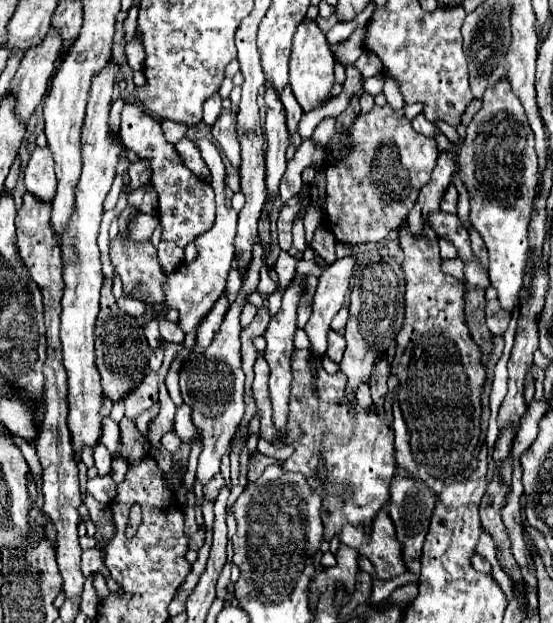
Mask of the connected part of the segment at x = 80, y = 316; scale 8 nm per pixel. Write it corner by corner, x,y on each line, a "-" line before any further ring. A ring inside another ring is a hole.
108,63
96,79
92,79
92,93
88,99
88,119
84,121
82,131
82,175
80,183
76,185
76,211
72,213
68,235
64,235
64,297
62,297
62,315
60,315
60,339
64,349
64,367
68,371
68,401
70,401
70,415
68,415
68,429
72,433
74,453
82,453
84,447
94,447
102,435
100,427
100,407
102,407
102,385
100,373
96,371
96,355
94,355
94,323
98,315
98,299
100,287
104,281
100,251
96,245
98,227
102,219
102,203
106,193
110,191
112,179
116,175
116,163
122,157
122,143
110,133
108,127
108,113
110,113
110,99
112,87
118,73
118,65

